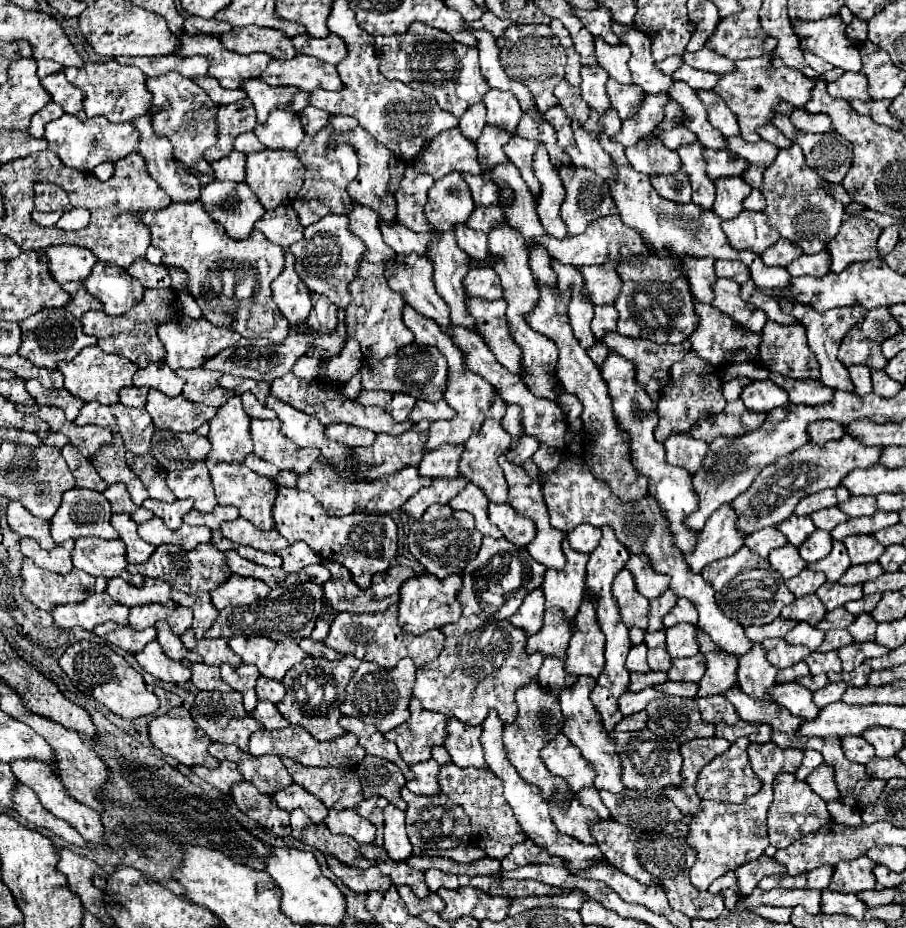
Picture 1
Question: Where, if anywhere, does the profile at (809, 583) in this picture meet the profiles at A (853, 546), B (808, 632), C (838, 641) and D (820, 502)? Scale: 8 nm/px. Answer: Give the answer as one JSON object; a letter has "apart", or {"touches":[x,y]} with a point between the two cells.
{"A":"apart","B":"apart","C":"apart","D":"apart"}

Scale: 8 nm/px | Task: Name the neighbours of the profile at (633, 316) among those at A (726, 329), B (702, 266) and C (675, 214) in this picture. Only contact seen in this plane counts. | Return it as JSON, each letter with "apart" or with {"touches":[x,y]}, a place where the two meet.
{"A":{"touches":[696,321]},"B":{"touches":[687,279]},"C":{"touches":[665,257]}}

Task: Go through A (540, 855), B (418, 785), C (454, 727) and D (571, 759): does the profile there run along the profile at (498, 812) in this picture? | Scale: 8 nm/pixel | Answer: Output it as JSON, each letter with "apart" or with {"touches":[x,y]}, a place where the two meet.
{"A":{"touches":[513,847]},"B":{"touches":[438,780]},"C":{"touches":[468,766]},"D":"apart"}

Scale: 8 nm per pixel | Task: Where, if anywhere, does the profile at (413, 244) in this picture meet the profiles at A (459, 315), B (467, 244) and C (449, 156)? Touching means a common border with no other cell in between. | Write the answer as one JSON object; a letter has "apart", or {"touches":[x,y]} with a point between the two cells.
{"A":{"touches":[430,243]},"B":"apart","C":"apart"}

